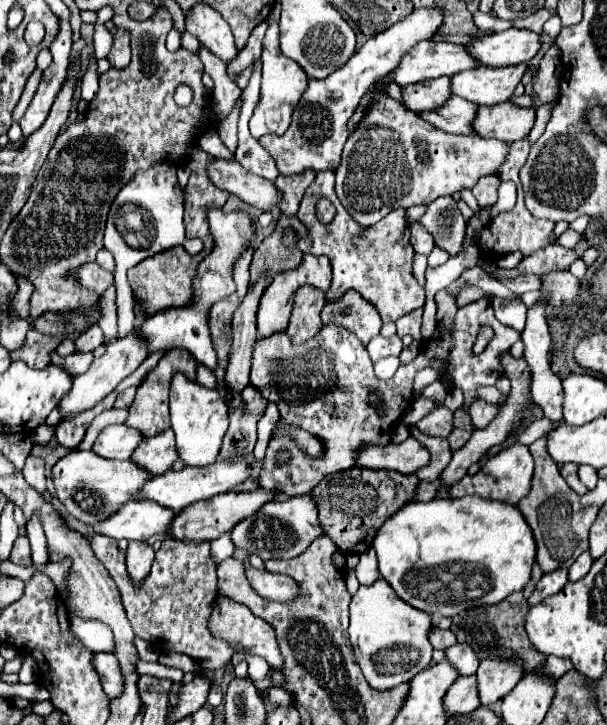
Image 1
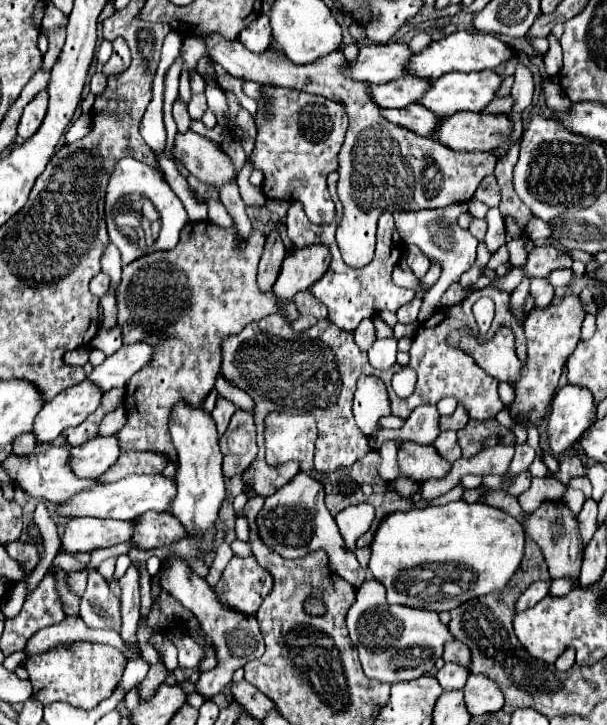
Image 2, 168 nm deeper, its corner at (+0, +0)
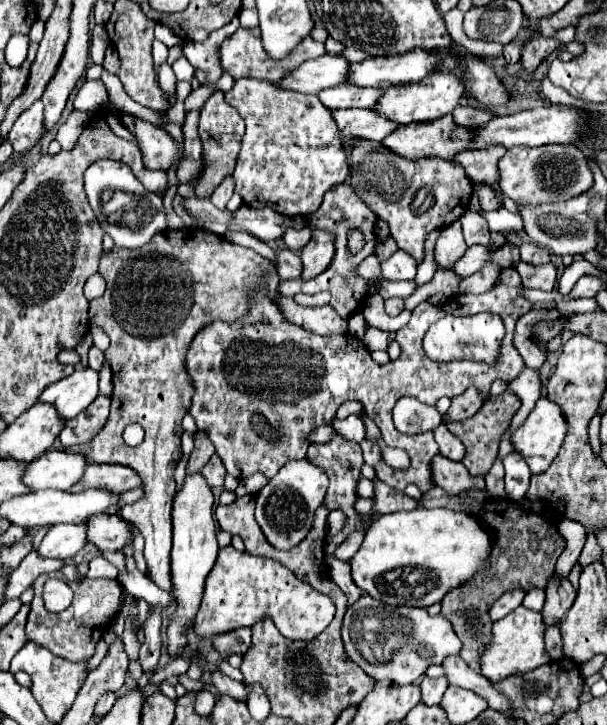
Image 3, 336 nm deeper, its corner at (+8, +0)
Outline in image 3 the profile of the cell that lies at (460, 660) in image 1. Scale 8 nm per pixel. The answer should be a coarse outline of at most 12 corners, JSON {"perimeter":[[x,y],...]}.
{"perimeter":[[428,678],[420,682],[422,702],[440,704],[448,680]]}

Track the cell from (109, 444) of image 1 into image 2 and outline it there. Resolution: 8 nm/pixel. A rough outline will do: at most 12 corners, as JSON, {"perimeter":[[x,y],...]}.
{"perimeter":[[114,436],[70,448],[78,478],[98,478],[120,456]]}

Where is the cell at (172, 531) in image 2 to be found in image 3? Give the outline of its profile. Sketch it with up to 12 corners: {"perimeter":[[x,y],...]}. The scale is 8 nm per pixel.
{"perimeter":[[120,514],[88,520],[88,542],[118,552],[134,542],[134,526]]}

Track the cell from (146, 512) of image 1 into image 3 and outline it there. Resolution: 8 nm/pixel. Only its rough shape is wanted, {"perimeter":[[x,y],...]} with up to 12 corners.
{"perimeter":[[50,526],[44,558],[74,558],[88,544],[86,526]]}

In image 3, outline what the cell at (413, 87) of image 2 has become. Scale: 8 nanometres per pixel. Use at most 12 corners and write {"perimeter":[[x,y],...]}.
{"perimeter":[[342,84],[318,98],[330,110],[372,108],[384,90]]}

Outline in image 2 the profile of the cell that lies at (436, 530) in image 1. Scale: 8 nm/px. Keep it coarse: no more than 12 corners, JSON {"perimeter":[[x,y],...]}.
{"perimeter":[[482,502],[384,518],[388,604],[442,612],[502,590],[524,528]]}

